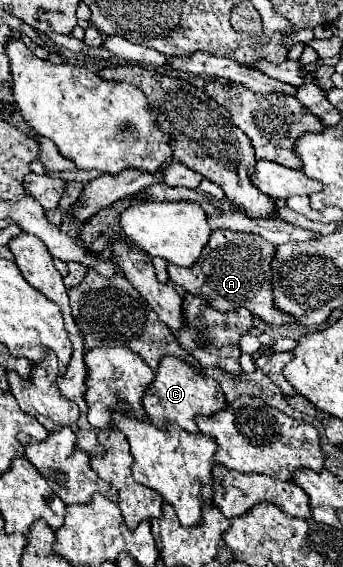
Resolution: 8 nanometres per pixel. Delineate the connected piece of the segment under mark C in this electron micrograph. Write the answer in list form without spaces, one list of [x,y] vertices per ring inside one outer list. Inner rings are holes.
[[[165,356],[163,362],[159,364],[157,376],[147,390],[143,404],[149,414],[151,424],[155,424],[157,428],[167,428],[169,424],[177,424],[191,434],[199,434],[199,428],[195,424],[197,416],[211,416],[227,406],[223,390],[219,388],[219,384],[215,380],[203,378],[201,374],[193,372],[193,368],[189,368],[189,364],[185,364],[183,360],[173,358],[173,356]]]

